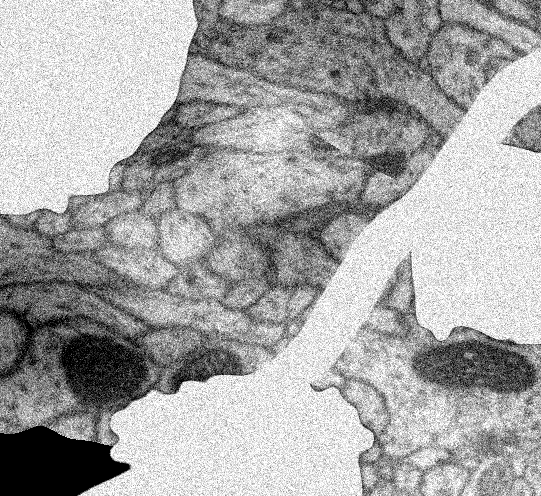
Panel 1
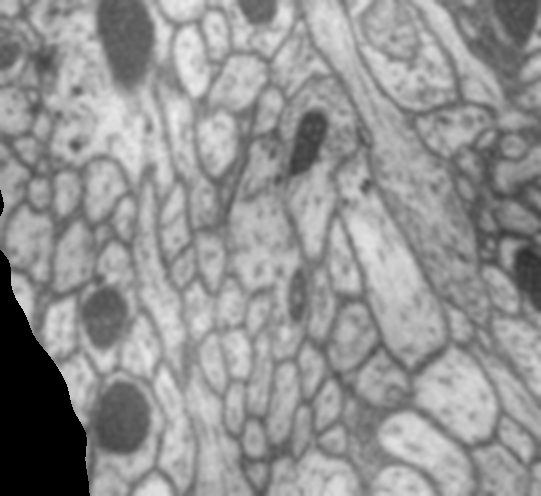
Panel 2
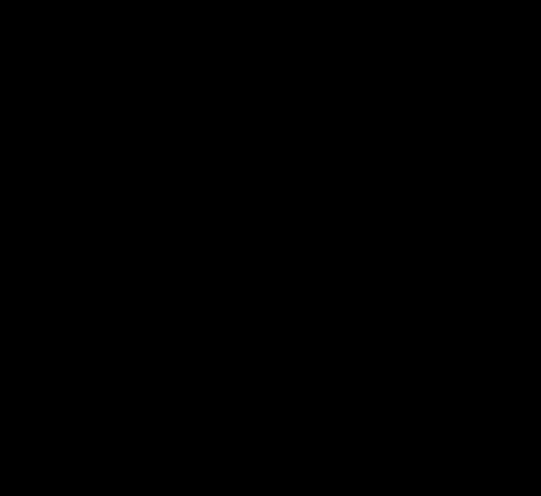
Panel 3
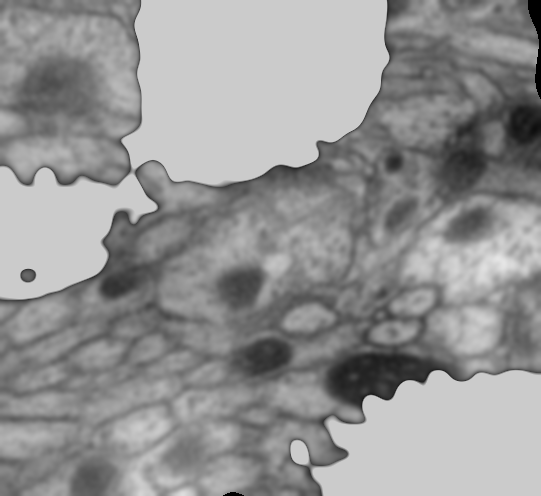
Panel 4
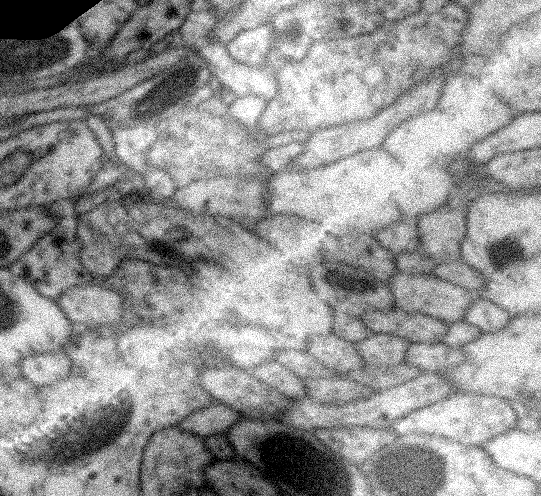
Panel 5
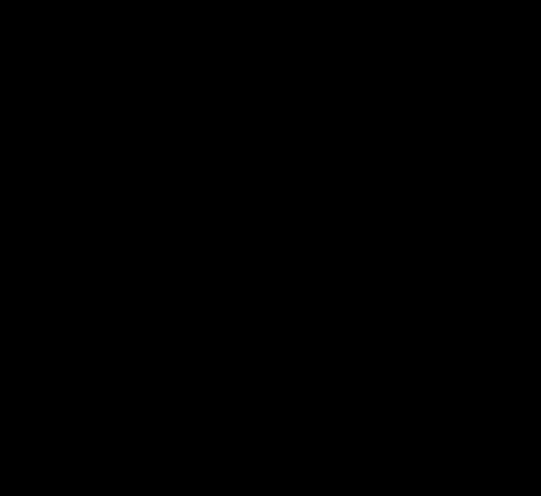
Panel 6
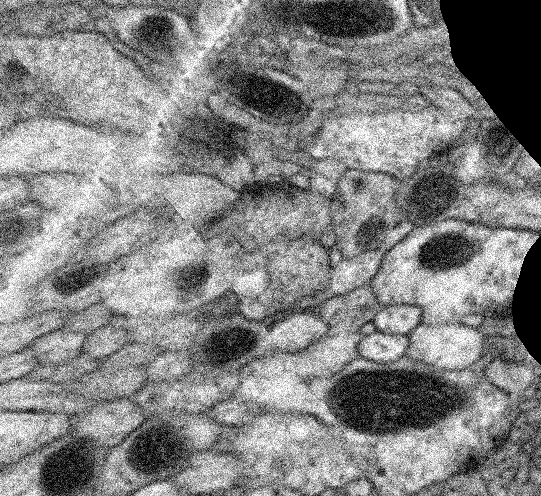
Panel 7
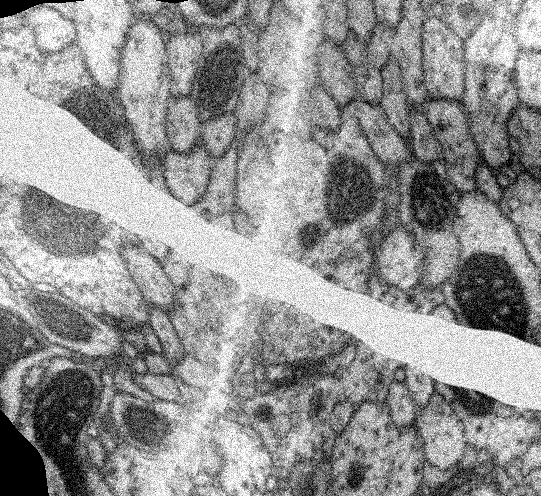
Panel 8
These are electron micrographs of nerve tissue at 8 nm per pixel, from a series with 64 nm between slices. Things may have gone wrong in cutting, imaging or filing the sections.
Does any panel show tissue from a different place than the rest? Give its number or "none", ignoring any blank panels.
none

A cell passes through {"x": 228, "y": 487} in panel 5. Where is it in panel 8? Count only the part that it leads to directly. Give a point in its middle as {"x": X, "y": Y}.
{"x": 531, "y": 137}

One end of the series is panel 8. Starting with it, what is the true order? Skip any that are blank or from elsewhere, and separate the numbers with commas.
8, 4, 7, 5, 1, 2

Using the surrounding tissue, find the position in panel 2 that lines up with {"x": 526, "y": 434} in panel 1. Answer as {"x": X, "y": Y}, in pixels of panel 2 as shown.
{"x": 44, "y": 19}

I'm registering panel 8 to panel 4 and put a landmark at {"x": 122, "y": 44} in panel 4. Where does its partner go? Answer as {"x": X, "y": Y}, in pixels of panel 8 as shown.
{"x": 54, "y": 277}

